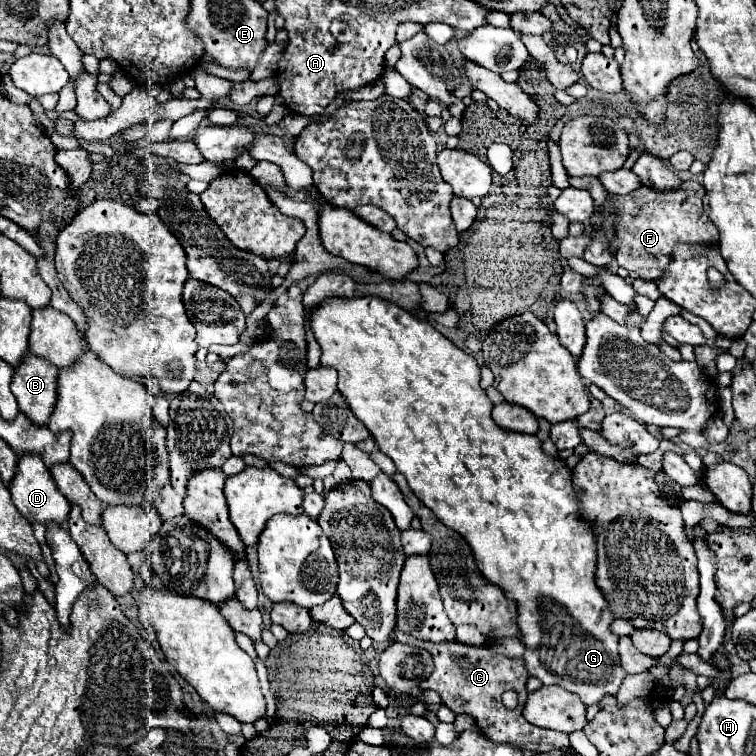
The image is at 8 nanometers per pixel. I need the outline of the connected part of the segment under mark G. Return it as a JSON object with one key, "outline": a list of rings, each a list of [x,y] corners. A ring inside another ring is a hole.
{"outline":[[[370,295],[368,297],[352,297],[352,299],[328,297],[308,313],[308,323],[310,323],[310,329],[322,349],[322,359],[320,359],[322,365],[338,371],[338,391],[344,395],[344,399],[348,401],[348,405],[350,405],[352,413],[358,417],[358,421],[362,421],[368,427],[378,449],[394,461],[396,469],[406,477],[414,495],[426,507],[430,507],[432,513],[448,529],[454,529],[454,531],[462,533],[462,537],[466,537],[466,541],[474,549],[474,559],[478,561],[478,567],[482,569],[482,573],[490,581],[494,581],[494,585],[498,585],[500,589],[510,593],[510,597],[514,597],[514,601],[518,601],[518,609],[520,609],[518,625],[524,635],[522,637],[522,643],[526,645],[524,665],[526,665],[528,673],[532,677],[540,679],[542,685],[560,685],[562,689],[578,693],[580,699],[584,701],[584,705],[592,705],[592,703],[600,701],[604,695],[616,695],[626,673],[622,671],[620,661],[618,661],[618,649],[616,649],[618,635],[614,635],[608,629],[614,615],[610,613],[606,599],[602,597],[598,585],[594,583],[594,575],[596,575],[594,533],[590,531],[588,525],[580,523],[580,505],[574,501],[574,495],[572,495],[570,469],[564,467],[564,463],[560,459],[548,457],[542,451],[542,441],[536,435],[512,433],[512,431],[506,431],[494,423],[494,419],[490,417],[490,411],[494,405],[486,397],[484,389],[480,387],[480,367],[478,367],[476,359],[468,353],[464,353],[462,349],[458,349],[450,339],[446,339],[442,333],[438,333],[428,321],[420,319],[416,313],[402,309],[392,301],[386,301],[380,297],[370,297]]]}

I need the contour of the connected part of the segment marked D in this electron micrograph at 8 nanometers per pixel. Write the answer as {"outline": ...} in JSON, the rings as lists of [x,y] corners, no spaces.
{"outline":[[[20,457],[16,477],[8,485],[8,489],[12,493],[12,501],[14,501],[16,509],[30,523],[66,525],[68,515],[70,515],[70,503],[66,501],[66,497],[62,497],[62,493],[54,485],[54,479],[52,479],[50,471],[44,467],[44,463],[42,463],[40,457]]]}

